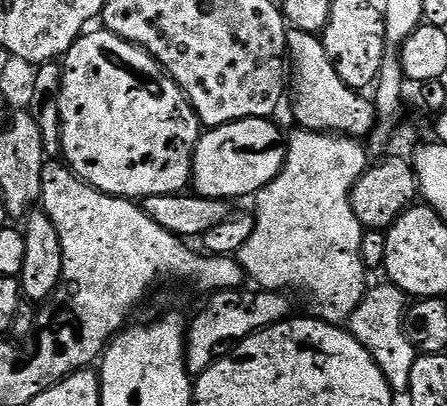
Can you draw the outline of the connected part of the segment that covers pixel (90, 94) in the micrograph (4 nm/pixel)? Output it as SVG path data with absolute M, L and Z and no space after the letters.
M105 30L87 31L74 41L61 61L62 89L60 90L60 122L62 123L62 156L71 172L76 173L85 184L91 184L96 190L107 192L109 196L123 198L145 198L148 196L167 196L173 192L181 193L182 188L191 183L194 171L194 147L198 144L200 125L194 107L180 90L178 83L140 46L129 44L124 38Z

